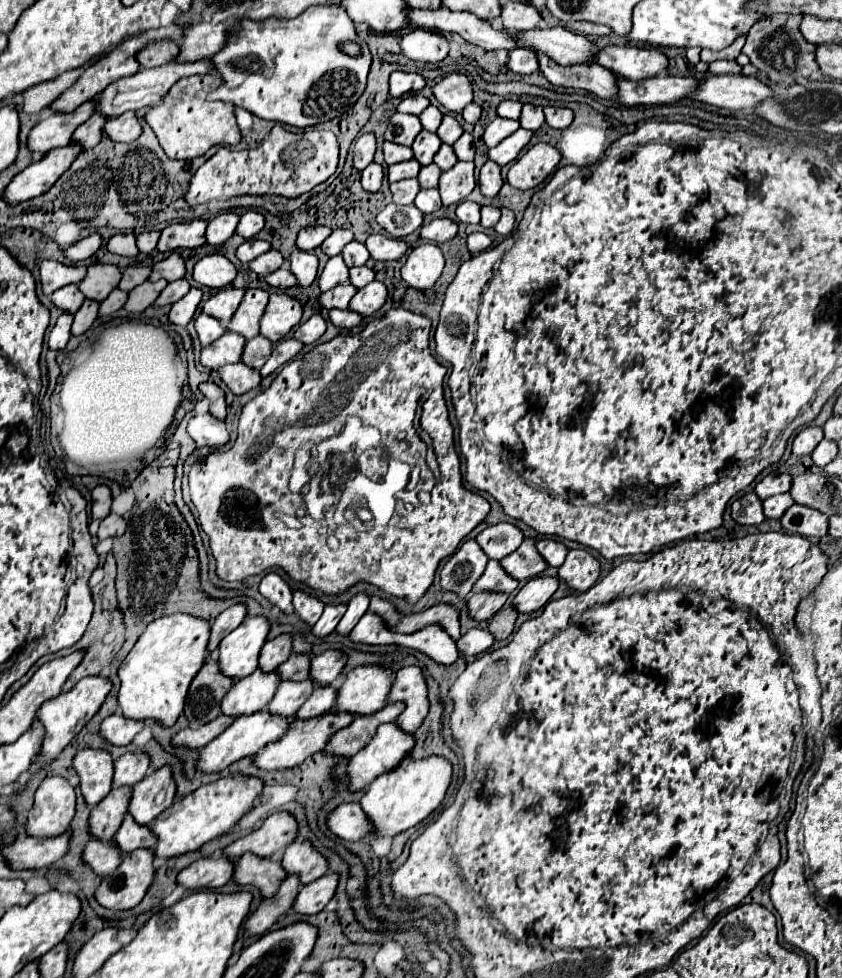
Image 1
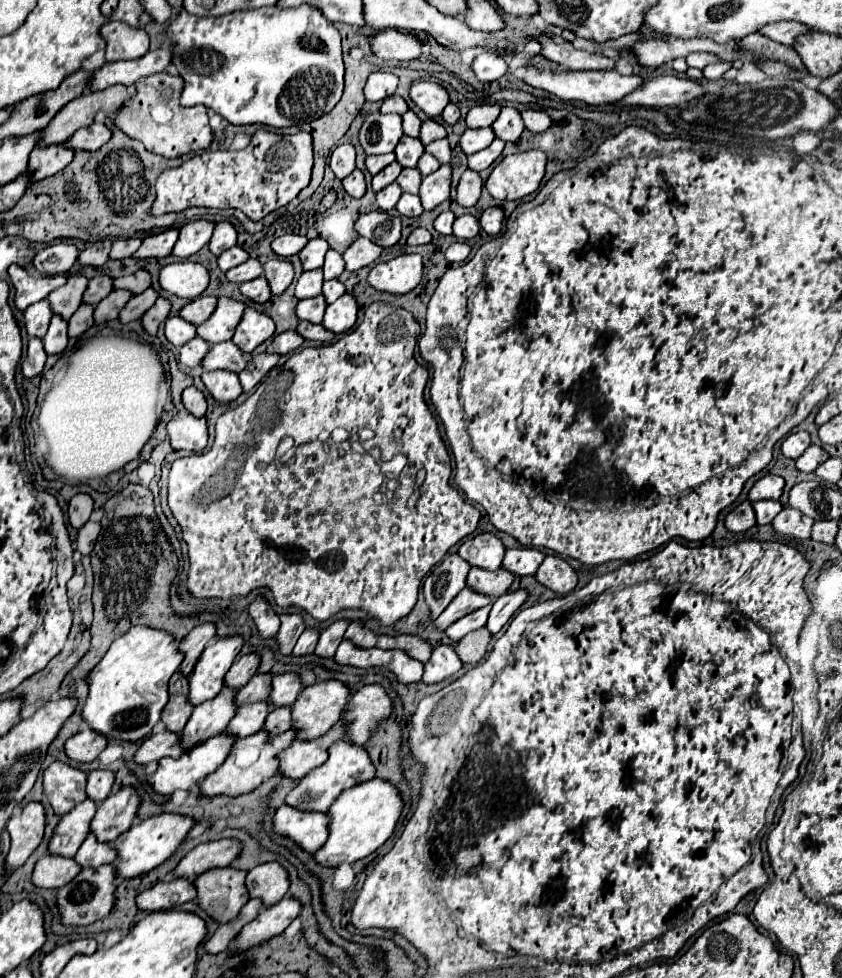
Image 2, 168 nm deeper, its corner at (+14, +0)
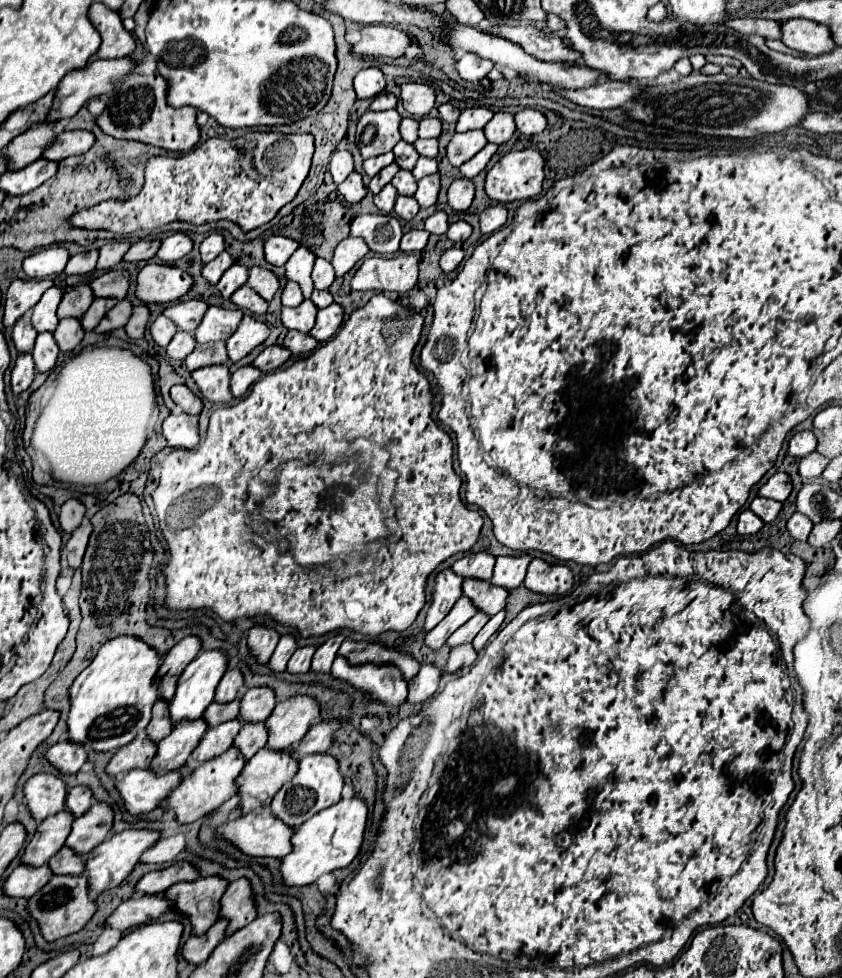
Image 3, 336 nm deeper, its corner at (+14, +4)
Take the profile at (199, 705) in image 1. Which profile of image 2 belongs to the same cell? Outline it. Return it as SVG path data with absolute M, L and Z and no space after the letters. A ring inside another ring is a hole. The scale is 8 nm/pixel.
M176 672L170 680L170 688L168 688L168 694L170 694L170 700L164 708L164 714L162 714L162 722L166 724L166 728L170 732L182 732L182 728L186 726L194 706L188 702L188 676L184 676L182 672Z

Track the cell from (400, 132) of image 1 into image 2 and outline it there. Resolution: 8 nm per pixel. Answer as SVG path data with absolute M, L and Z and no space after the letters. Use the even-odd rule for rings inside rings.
M370 114L360 130L360 144L366 154L388 154L396 148L402 132L400 114Z

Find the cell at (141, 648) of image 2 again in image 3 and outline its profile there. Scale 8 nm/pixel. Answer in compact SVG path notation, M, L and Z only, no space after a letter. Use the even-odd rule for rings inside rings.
M116 636L108 640L92 660L88 668L84 668L74 684L70 686L70 714L68 714L68 740L74 744L82 744L88 752L116 752L118 748L132 742L150 720L152 704L158 700L158 680L156 672L160 668L160 656L152 652L152 648L134 636Z

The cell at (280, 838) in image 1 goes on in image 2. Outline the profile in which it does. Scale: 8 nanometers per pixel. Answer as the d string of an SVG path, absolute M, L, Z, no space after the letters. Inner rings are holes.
M224 838L218 842L200 844L180 860L174 874L194 880L196 876L200 876L210 868L232 864L240 854L242 854L242 842L238 842L236 838Z

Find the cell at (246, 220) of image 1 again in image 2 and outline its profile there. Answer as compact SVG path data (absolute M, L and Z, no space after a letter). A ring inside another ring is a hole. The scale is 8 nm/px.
M218 222L216 224L216 228L214 228L214 236L212 236L212 240L210 240L210 250L214 252L214 254L222 254L224 250L228 250L228 248L232 248L232 246L236 246L236 240L238 240L238 232L236 232L236 228L230 224L230 222Z

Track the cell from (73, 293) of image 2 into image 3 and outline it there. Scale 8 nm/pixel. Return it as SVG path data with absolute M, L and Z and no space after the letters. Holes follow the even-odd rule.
M52 286L44 292L44 296L40 298L40 302L34 306L32 310L32 326L38 334L42 332L54 332L58 326L58 318L56 318L56 304L60 304L62 300L62 290Z

